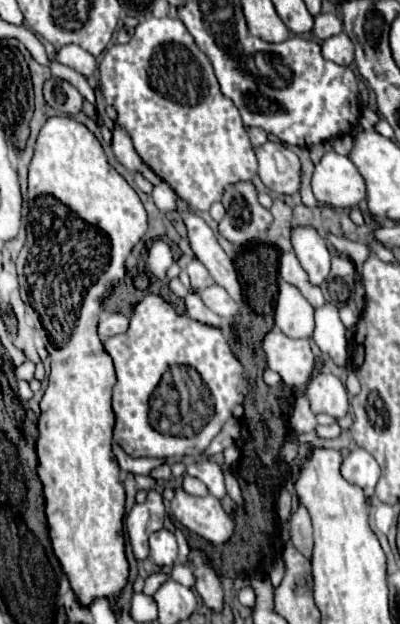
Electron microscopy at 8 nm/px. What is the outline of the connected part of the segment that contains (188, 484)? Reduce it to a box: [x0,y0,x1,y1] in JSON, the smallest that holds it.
[183,475,209,497]

